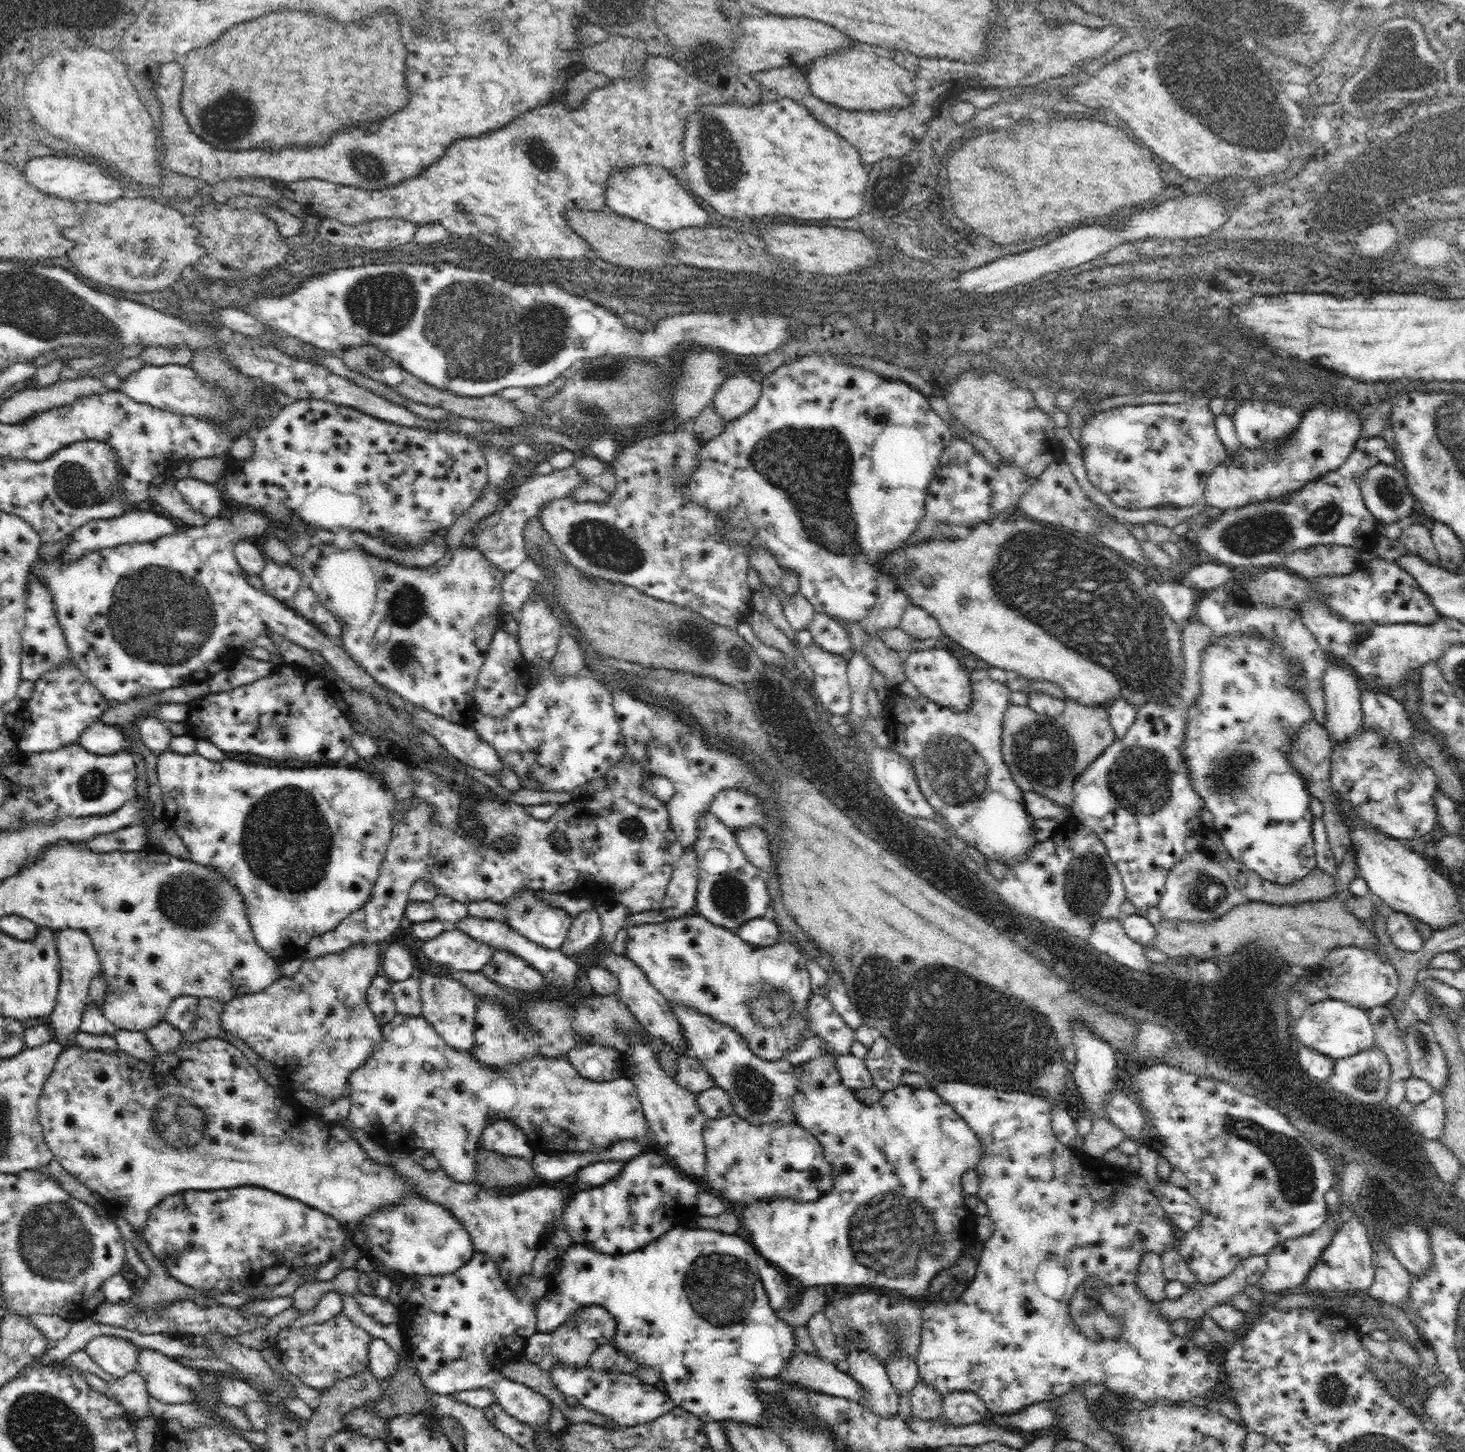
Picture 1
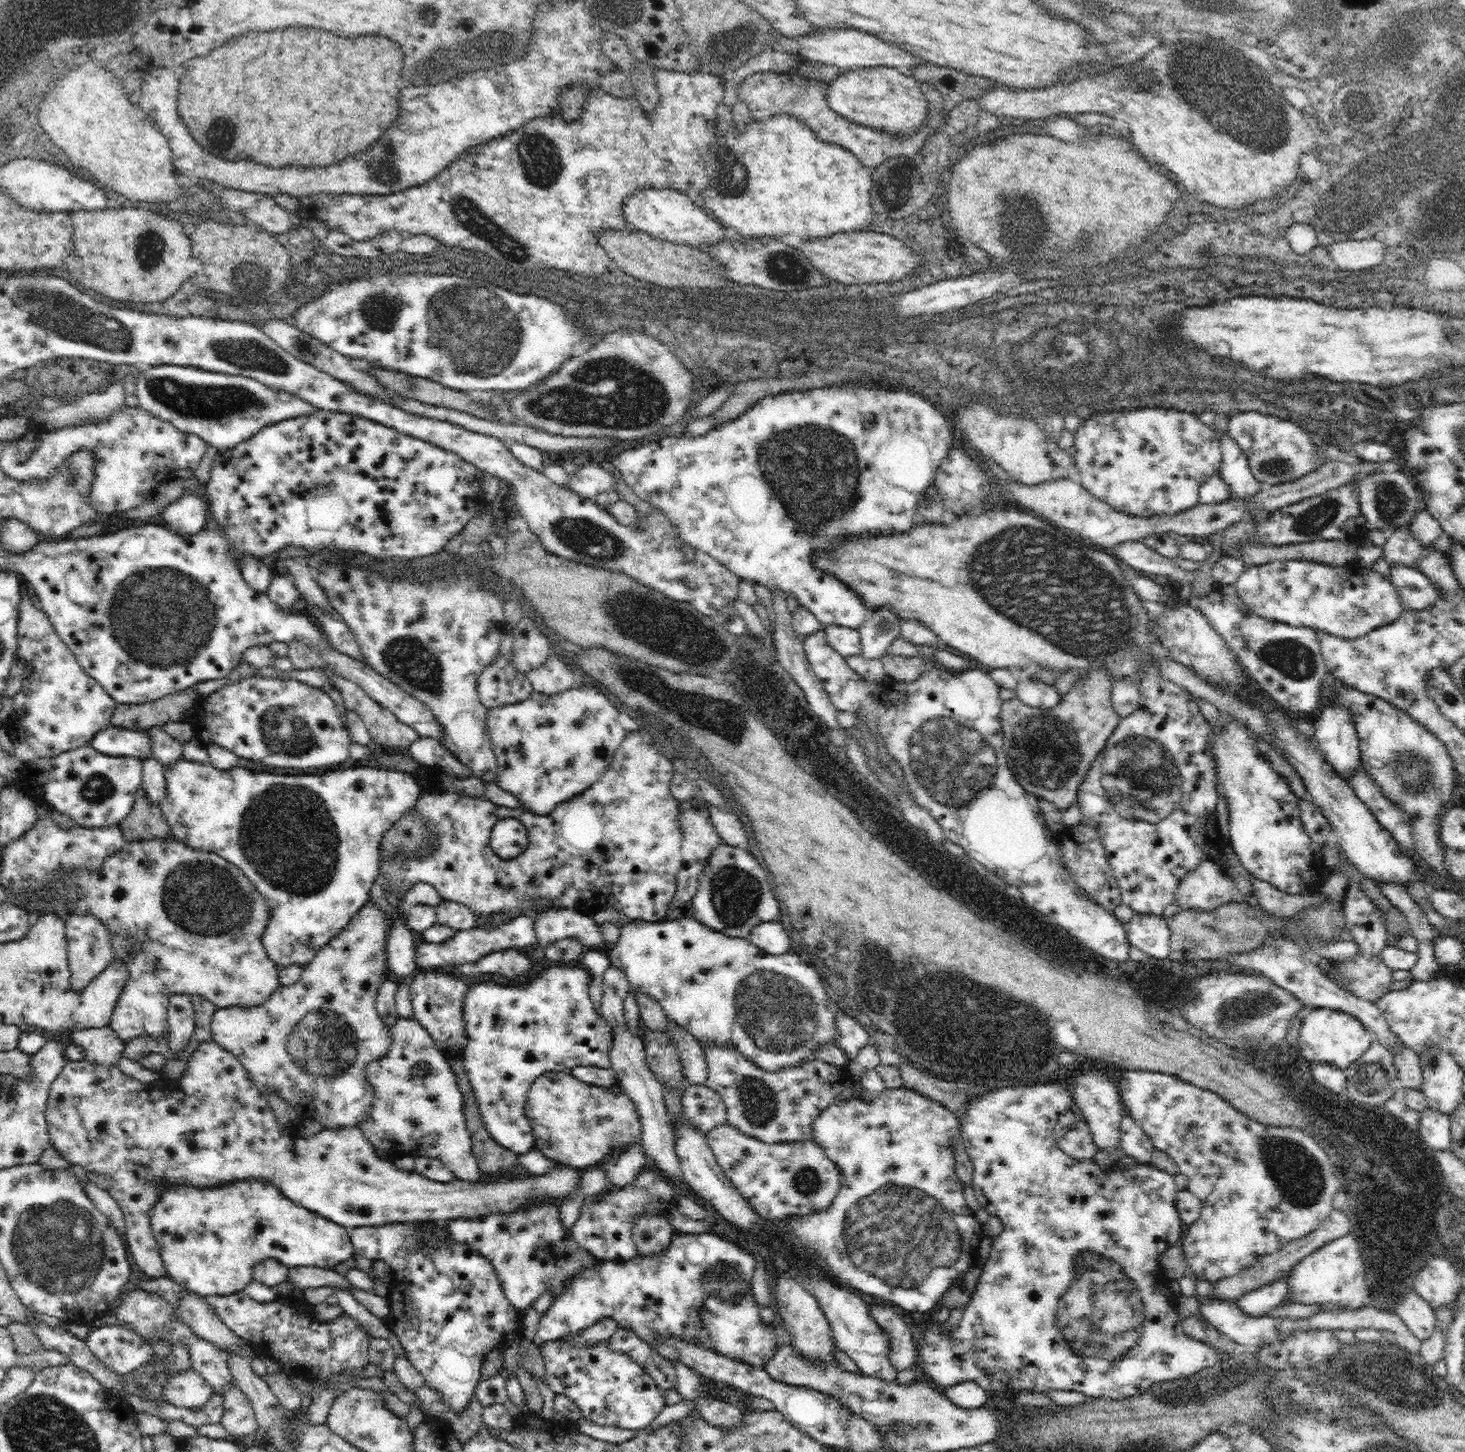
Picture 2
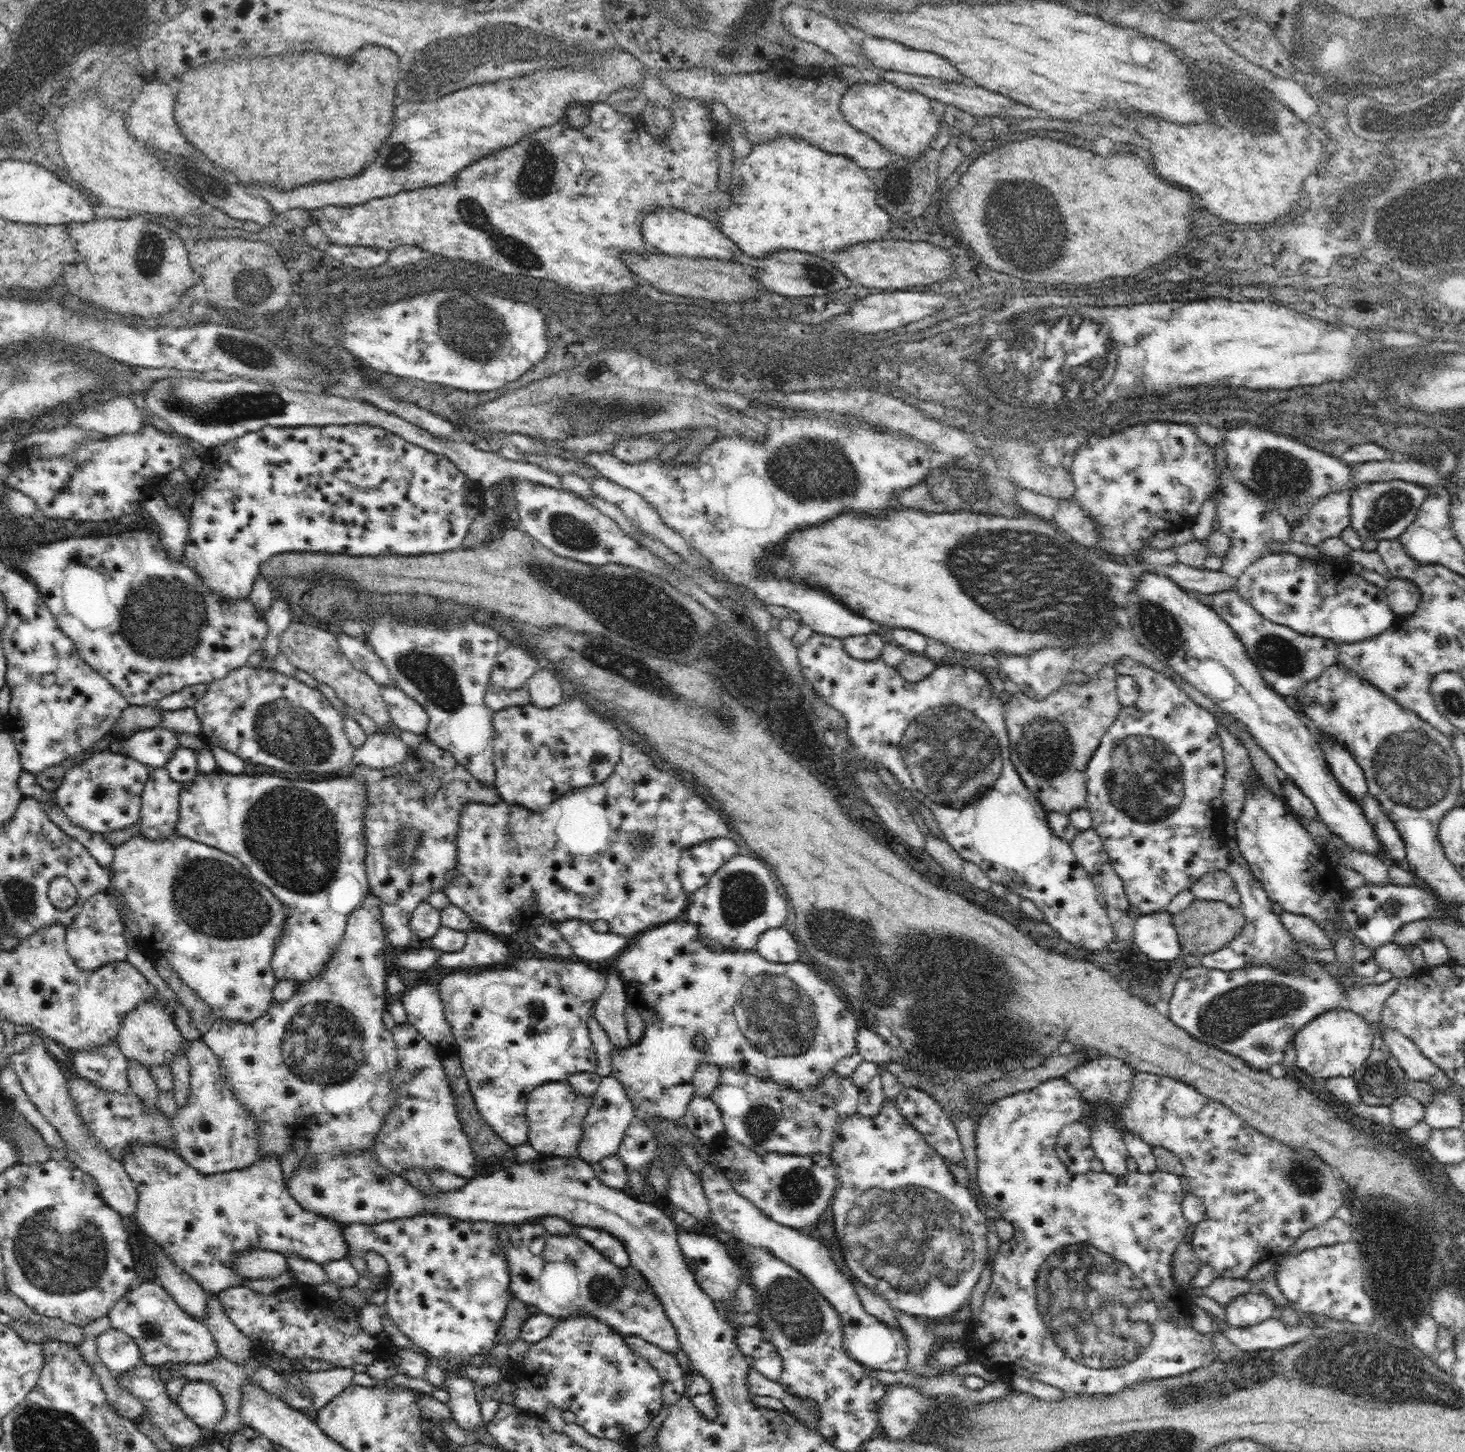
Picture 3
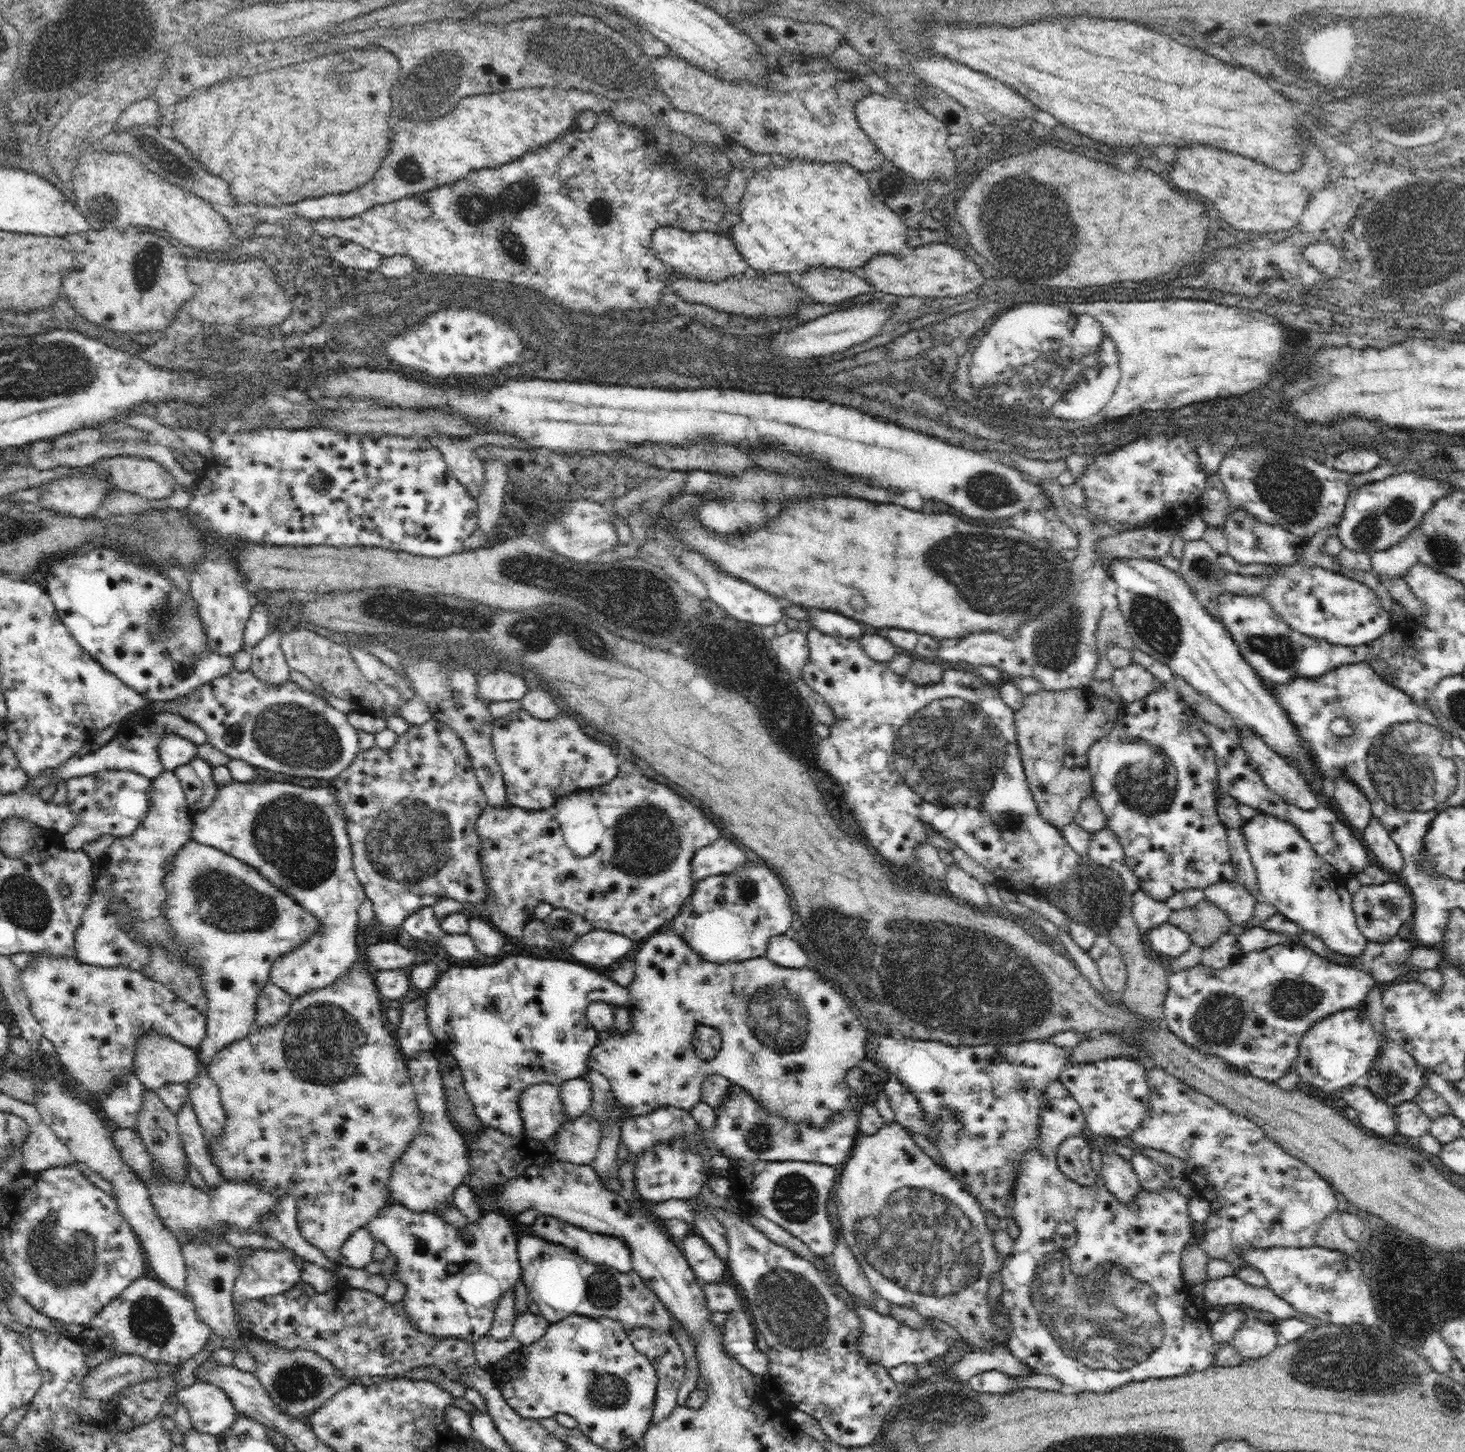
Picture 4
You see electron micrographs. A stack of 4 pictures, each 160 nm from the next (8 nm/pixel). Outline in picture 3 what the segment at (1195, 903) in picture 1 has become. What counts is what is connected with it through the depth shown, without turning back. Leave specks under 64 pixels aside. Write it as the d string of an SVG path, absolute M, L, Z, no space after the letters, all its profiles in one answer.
M1227 870L1203 874L1190 889L1194 898L1198 900L1224 901L1234 908L1240 904L1239 892Z

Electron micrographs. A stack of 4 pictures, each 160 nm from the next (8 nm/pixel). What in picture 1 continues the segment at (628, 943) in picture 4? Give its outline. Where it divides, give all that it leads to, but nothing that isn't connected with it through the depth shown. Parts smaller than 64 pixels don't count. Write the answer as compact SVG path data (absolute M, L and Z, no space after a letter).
M530 889L518 891L503 904L503 907L505 908L505 923L509 924L510 928L513 928L528 940L549 949L561 948L574 920L574 917L568 914L566 910L554 905L546 905L544 901L540 901L534 895L534 891Z

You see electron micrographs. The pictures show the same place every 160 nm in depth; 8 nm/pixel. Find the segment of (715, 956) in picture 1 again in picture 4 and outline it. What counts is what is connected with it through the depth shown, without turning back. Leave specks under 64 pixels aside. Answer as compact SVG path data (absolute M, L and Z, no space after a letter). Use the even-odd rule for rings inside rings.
M664 927L660 931L647 937L646 942L638 950L638 953L633 958L635 962L635 975L632 984L628 986L630 990L630 1000L626 1004L632 1022L632 1029L628 1032L619 1033L612 1032L609 1035L604 1035L603 1039L593 1049L589 1056L588 1068L594 1069L610 1083L615 1100L622 1104L627 1112L630 1112L632 1117L640 1117L650 1114L653 1110L663 1108L666 1106L675 1106L684 1110L691 1110L691 1108L702 1101L701 1086L704 1079L711 1074L718 1074L726 1077L731 1084L736 1084L754 1097L764 1109L768 1109L770 1113L775 1116L786 1118L787 1120L794 1120L795 1122L802 1122L808 1124L813 1128L824 1128L828 1124L828 1120L832 1118L834 1113L847 1113L850 1109L861 1108L860 1099L854 1095L854 1090L847 1083L846 1073L854 1067L858 1067L860 1061L866 1059L867 1039L870 1038L870 1031L863 1028L860 1020L854 1016L848 1002L844 999L842 994L838 994L832 986L830 980L824 980L822 975L816 970L810 968L786 968L779 964L770 962L767 957L751 958L743 960L742 962L727 962L724 964L712 964L707 960L702 960L699 954L696 954L692 948L688 946L686 941L682 940L680 936L672 931L672 927ZM698 1026L710 1026L716 1028L723 1036L723 1044L721 1045L721 1052L716 1059L712 1061L704 1061L702 1058L696 1056L696 1052L692 1051L692 1034L696 1031Z

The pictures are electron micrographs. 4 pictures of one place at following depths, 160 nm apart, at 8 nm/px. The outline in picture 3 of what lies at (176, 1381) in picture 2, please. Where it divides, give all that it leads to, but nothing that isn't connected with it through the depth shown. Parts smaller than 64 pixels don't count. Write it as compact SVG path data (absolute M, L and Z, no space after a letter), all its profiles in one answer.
M198 1379L188 1381L180 1391L177 1403L179 1407L207 1432L224 1416L224 1399L217 1388L209 1382Z

